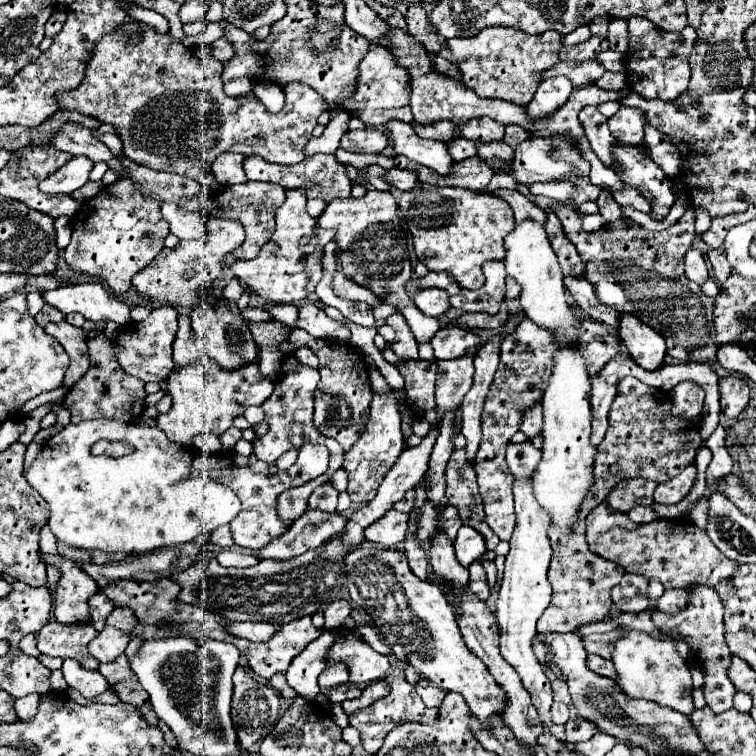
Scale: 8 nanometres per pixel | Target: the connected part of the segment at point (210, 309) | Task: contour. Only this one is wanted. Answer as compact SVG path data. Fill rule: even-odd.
M202 298L200 306L194 306L190 310L190 320L192 320L192 328L196 332L196 344L198 348L208 354L212 360L216 360L220 366L234 370L244 366L246 362L252 362L256 358L256 342L248 330L248 326L244 324L244 320L236 314L230 312L228 306L224 304L212 304L210 298Z

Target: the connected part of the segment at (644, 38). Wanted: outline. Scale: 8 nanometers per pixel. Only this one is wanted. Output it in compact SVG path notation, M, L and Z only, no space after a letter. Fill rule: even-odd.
M630 18L628 32L630 32L630 46L626 52L628 86L648 100L650 98L676 100L686 90L688 80L690 80L688 56L696 42L696 30L688 26L680 32L666 32L654 26L650 20Z

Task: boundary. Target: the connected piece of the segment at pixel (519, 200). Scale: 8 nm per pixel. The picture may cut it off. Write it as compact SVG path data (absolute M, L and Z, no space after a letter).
M496 190L496 194L500 198L504 198L514 208L514 220L516 222L522 222L522 220L528 220L528 218L536 220L536 222L542 222L542 224L546 222L546 212L538 204L530 202L518 190Z

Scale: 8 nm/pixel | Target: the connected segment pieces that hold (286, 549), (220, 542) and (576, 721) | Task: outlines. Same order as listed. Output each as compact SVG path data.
M306 510L284 534L274 538L268 546L254 552L258 558L290 560L308 550L316 550L328 538L340 534L346 526L346 518L338 512L326 514L320 510Z
M220 526L216 530L210 532L210 540L216 544L216 546L222 546L222 548L230 548L234 542L232 542L232 534L230 534L230 526Z
M576 716L576 718L570 718L566 722L566 736L568 736L568 742L586 742L590 740L594 734L598 734L598 726L582 716Z

